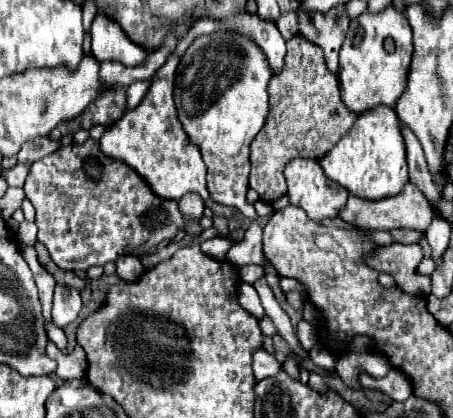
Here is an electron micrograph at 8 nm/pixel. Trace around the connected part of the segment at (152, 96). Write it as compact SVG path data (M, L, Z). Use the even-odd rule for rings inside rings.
M176 53L166 59L150 79L150 87L142 103L106 129L100 139L100 147L112 159L120 159L128 167L134 167L146 183L150 183L154 193L164 199L180 199L188 191L198 191L204 201L210 201L210 193L206 189L206 163L200 149L190 143L174 107L174 71L178 61L180 57Z

